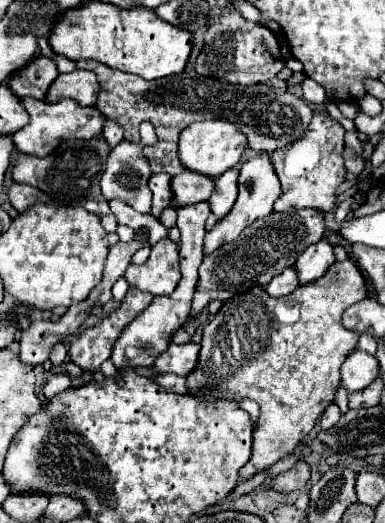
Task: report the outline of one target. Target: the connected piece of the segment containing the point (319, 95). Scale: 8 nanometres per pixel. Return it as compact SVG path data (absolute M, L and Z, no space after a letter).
M307 77L301 87L303 87L303 99L305 99L307 103L323 103L323 101L325 101L325 91L323 91L323 87L313 79Z

